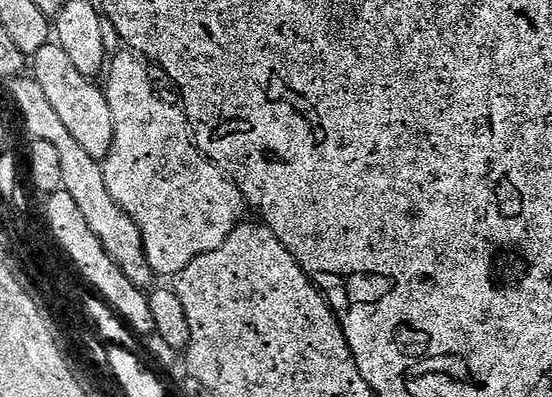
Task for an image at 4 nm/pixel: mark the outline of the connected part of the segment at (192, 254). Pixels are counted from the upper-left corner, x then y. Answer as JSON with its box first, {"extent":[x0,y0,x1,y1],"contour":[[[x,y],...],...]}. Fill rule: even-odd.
{"extent":[101,52,248,279],"contour":[[[122,52],[126,53],[118,53],[115,57],[113,54],[109,58],[108,72],[105,74],[105,77],[107,77],[106,85],[104,84],[104,92],[108,99],[108,111],[112,111],[114,138],[112,139],[110,153],[101,162],[102,170],[104,171],[104,183],[108,183],[108,195],[112,195],[112,199],[116,199],[116,203],[134,220],[136,227],[140,229],[144,255],[148,257],[148,263],[152,267],[152,271],[159,278],[167,277],[167,279],[170,279],[180,271],[184,271],[184,267],[188,267],[188,263],[197,261],[200,255],[204,255],[205,253],[213,255],[216,247],[220,247],[228,239],[228,235],[232,235],[232,231],[243,220],[242,212],[247,212],[248,206],[246,200],[242,197],[242,192],[234,186],[234,182],[198,150],[198,146],[195,145],[194,138],[190,132],[190,122],[187,121],[185,112],[177,104],[174,104],[175,106],[169,105],[154,90],[154,81],[150,78],[149,71],[146,70],[147,62],[137,52]]]}

